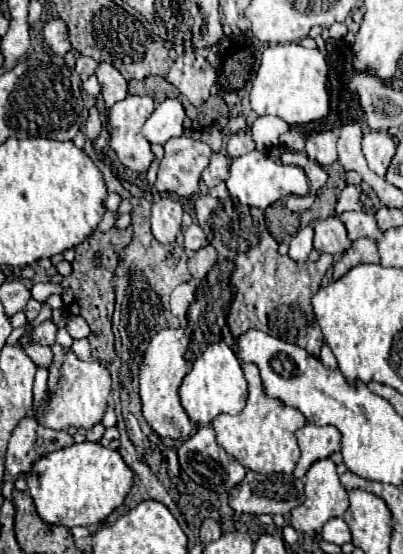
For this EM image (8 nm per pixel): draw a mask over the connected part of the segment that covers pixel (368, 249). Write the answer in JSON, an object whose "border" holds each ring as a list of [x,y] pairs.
{"border":[[[359,238],[351,244],[351,248],[339,258],[339,262],[333,266],[333,280],[339,280],[343,274],[347,274],[353,266],[363,264],[363,262],[373,262],[379,264],[379,254],[377,254],[377,242],[371,238]]]}

